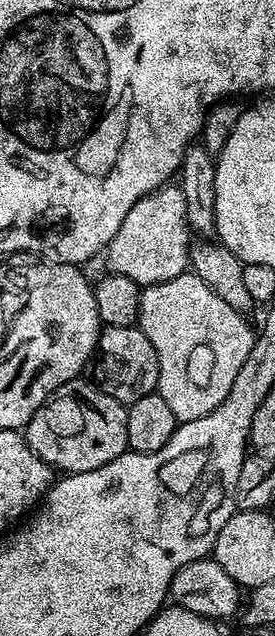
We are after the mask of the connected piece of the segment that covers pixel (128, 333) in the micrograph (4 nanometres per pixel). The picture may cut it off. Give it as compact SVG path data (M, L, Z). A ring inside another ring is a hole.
M138 326L104 327L95 343L95 355L89 361L90 372L90 383L109 394L109 398L117 398L128 406L137 402L137 398L152 395L159 387L157 350L153 350L153 342L145 338Z

